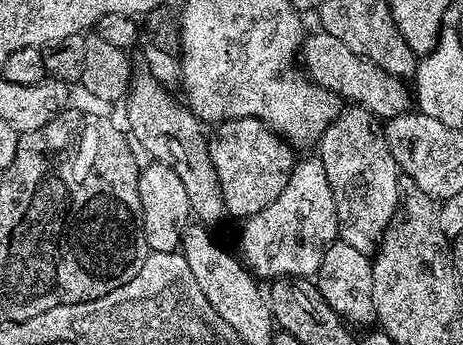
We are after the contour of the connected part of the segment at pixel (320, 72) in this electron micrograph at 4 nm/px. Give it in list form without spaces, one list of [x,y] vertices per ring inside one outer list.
[[[326,32],[308,33],[301,47],[301,62],[307,65],[306,73],[317,86],[323,86],[334,94],[358,104],[380,119],[396,118],[412,109],[413,94],[404,79],[385,72],[377,64],[370,62],[366,56],[353,52],[337,36]]]

